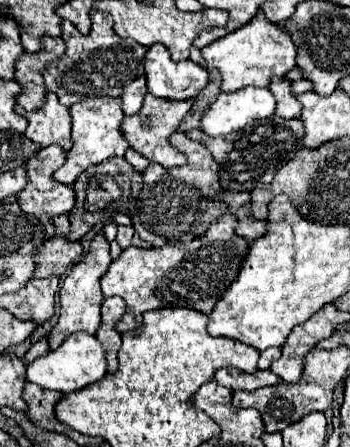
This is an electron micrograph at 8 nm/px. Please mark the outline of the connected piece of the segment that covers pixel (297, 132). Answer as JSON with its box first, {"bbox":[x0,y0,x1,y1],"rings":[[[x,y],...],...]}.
{"bbox":[185,116,303,192],"rings":[[[269,116],[265,120],[251,122],[243,130],[231,132],[229,136],[205,136],[199,128],[185,132],[185,136],[211,150],[213,160],[219,164],[219,184],[225,192],[249,192],[257,184],[269,184],[277,168],[289,162],[293,154],[303,148],[303,124],[299,118],[281,120],[279,116]]]}

